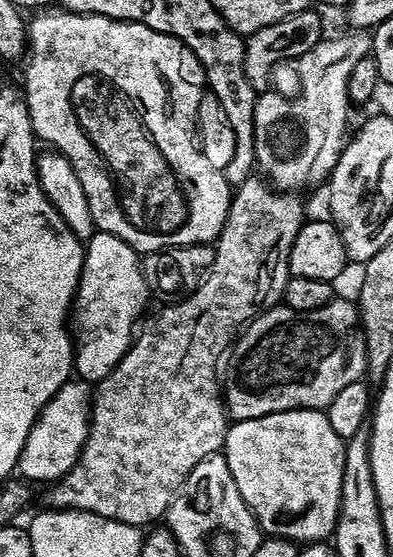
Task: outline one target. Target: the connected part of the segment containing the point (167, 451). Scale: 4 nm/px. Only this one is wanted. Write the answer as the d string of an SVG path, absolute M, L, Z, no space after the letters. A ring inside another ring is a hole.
M254 174L246 178L243 183L236 185L235 191L232 193L229 201L229 213L225 219L225 225L220 236L215 241L215 262L211 266L211 270L202 280L201 284L192 294L185 300L178 300L175 304L162 307L161 313L146 326L142 327L136 333L135 339L130 346L126 355L118 362L115 369L111 371L109 376L103 378L96 385L95 391L92 393L91 419L89 422L89 436L82 447L78 460L71 470L64 477L56 481L48 490L45 500L50 509L74 508L75 510L83 510L91 514L99 514L103 518L111 518L115 522L123 522L124 524L135 524L138 526L146 526L152 520L157 520L168 513L171 502L177 497L177 492L183 486L183 482L187 478L187 474L191 474L191 470L195 470L195 466L199 466L199 462L203 462L203 458L207 458L211 454L221 452L225 446L225 435L231 423L230 417L227 415L227 409L223 399L223 388L219 383L219 368L217 372L217 363L222 363L223 357L226 355L227 349L237 339L242 328L254 320L261 313L269 308L276 308L282 303L285 295L285 287L289 281L289 255L291 254L291 246L295 242L295 234L299 234L302 224L307 219L305 213L305 204L300 200L297 192L287 192L278 190L273 187L272 183L266 182L260 175Z

